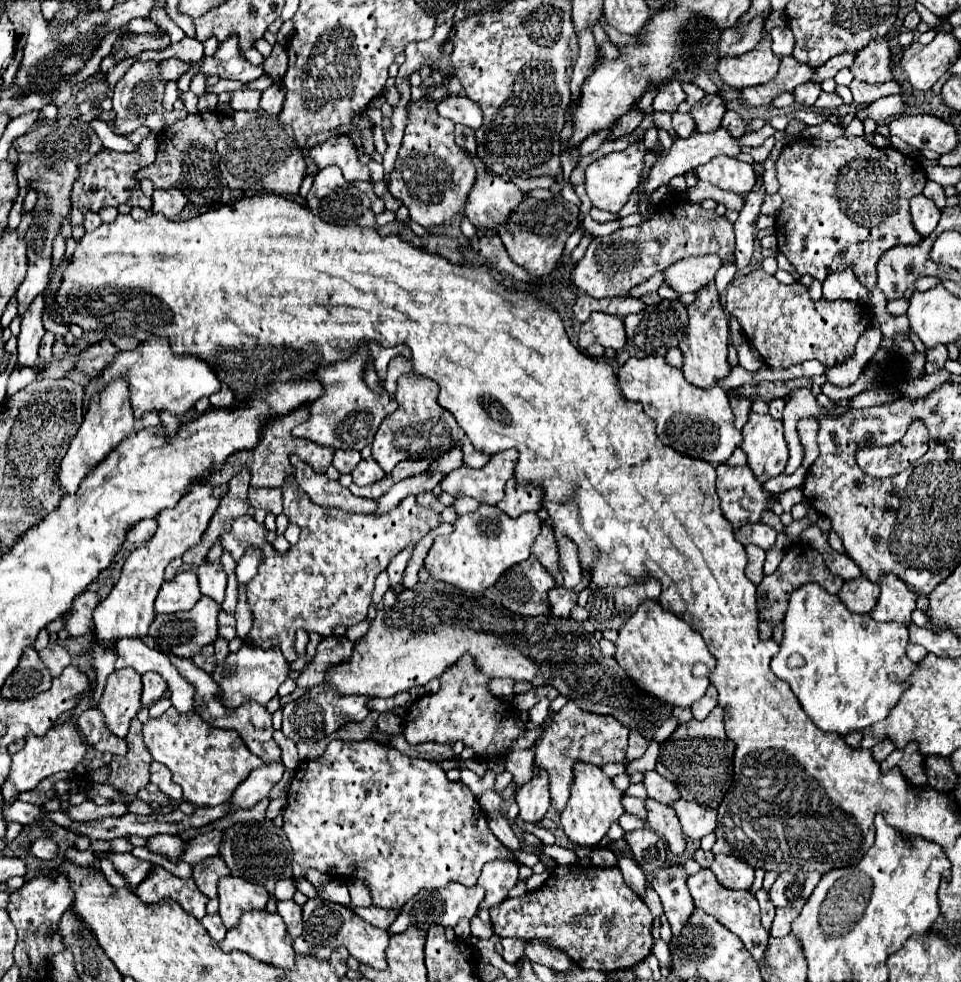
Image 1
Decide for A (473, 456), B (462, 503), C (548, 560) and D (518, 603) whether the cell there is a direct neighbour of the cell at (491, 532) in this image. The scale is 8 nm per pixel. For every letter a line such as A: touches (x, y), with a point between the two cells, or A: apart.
A: apart
B: touches (472, 512)
C: touches (535, 538)
D: touches (505, 572)

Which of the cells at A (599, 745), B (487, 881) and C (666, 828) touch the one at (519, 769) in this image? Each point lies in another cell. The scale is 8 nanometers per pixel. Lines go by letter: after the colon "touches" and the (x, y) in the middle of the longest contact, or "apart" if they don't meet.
A: touches (534, 759)
B: apart
C: apart

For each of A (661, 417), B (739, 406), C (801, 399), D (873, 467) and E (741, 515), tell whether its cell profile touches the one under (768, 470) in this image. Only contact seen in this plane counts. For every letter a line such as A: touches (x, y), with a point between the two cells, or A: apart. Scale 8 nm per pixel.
A: touches (742, 438)
B: touches (746, 421)
C: touches (786, 445)
D: apart
E: touches (754, 475)

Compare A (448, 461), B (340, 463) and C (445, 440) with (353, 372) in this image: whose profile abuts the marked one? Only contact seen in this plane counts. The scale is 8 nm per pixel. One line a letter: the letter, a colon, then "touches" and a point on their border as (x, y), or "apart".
A: apart
B: touches (348, 448)
C: touches (385, 416)

